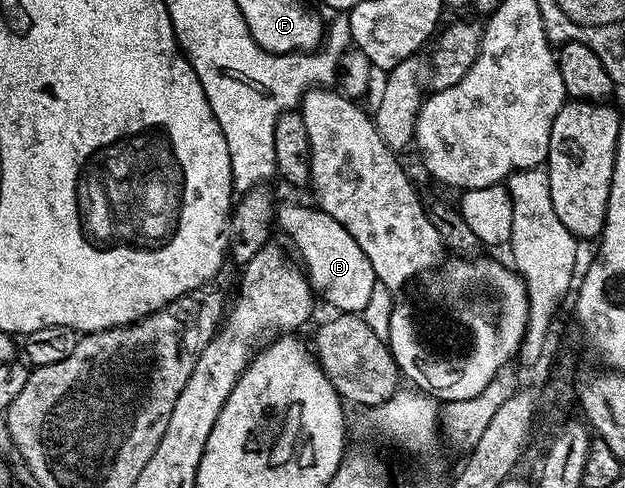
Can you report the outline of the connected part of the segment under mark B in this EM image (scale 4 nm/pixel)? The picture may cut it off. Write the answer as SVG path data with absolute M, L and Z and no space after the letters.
M285 204L276 209L275 224L287 239L293 240L297 247L303 271L318 297L321 296L338 313L364 313L367 298L371 298L371 290L375 277L371 270L371 262L367 262L367 254L359 250L359 242L331 218L331 214L322 212L316 206L304 208L301 204Z

